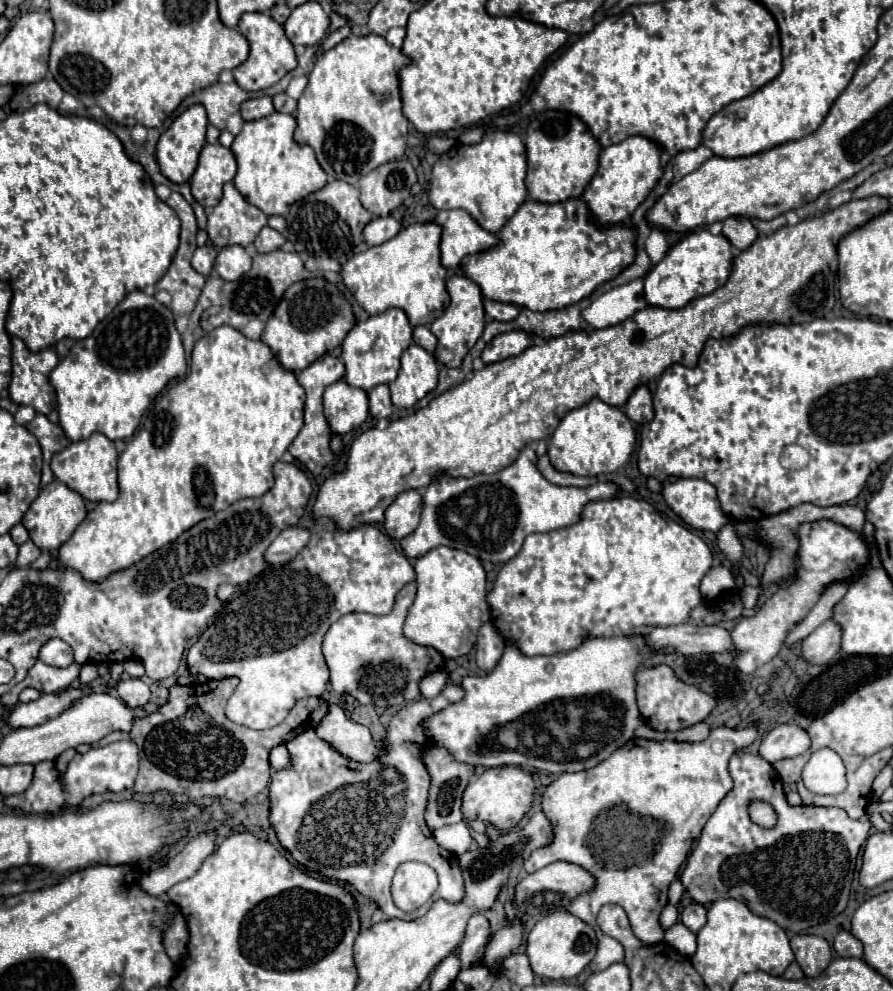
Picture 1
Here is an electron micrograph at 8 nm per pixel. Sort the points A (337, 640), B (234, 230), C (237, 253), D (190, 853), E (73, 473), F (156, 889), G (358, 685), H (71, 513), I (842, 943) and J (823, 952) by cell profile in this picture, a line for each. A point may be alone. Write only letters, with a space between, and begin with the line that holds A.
A G
B
C
D F
E
H
I
J

